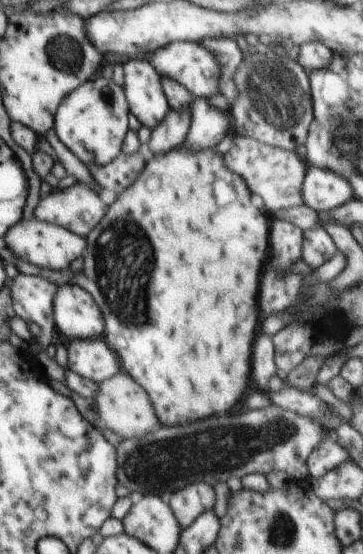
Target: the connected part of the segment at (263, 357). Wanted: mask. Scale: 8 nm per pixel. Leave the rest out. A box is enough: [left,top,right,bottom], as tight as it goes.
[253,332,276,394]

